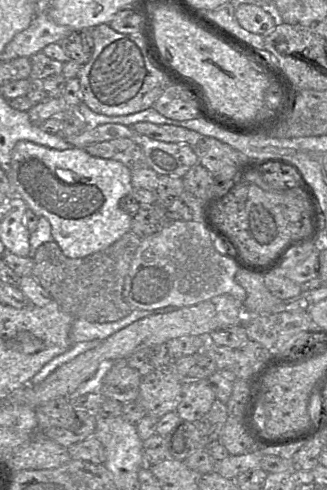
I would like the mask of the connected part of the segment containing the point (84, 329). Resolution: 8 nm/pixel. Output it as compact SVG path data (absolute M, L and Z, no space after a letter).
M167 306L155 310L133 309L126 317L115 322L96 323L82 319L74 319L71 326L70 338L73 343L90 340L105 340L120 329L139 319L171 312L178 308L182 307Z

